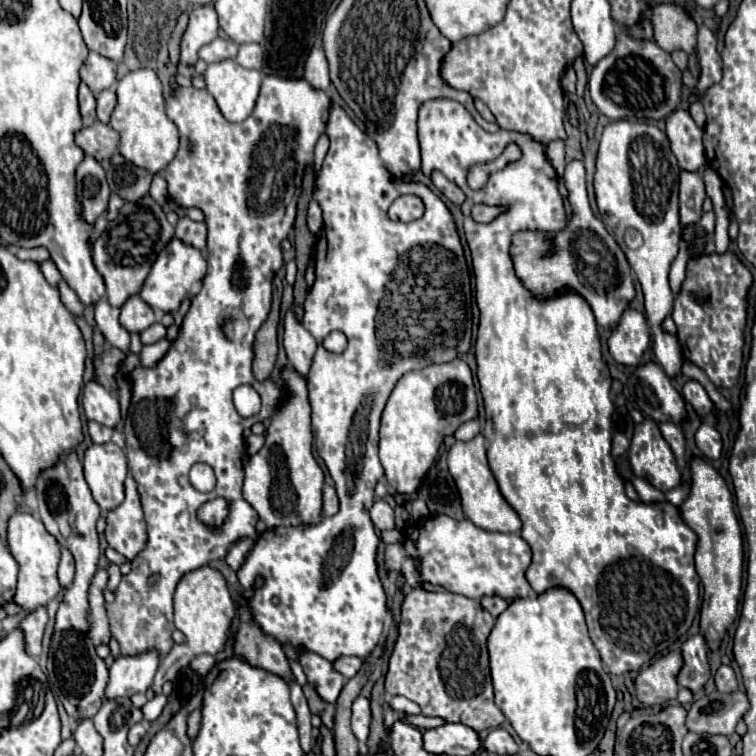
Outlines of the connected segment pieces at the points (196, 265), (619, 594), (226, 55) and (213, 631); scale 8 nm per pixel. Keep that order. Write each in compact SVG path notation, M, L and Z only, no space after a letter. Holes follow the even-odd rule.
M174 239L170 241L170 245L166 245L166 249L160 251L156 263L152 265L152 271L150 275L146 277L144 281L144 287L140 291L140 297L152 307L152 309L160 309L164 313L172 313L180 307L180 303L184 301L184 297L188 295L190 287L196 283L196 281L202 281L204 275L206 275L206 269L208 269L208 263L206 263L206 257L194 249L192 245L184 245L182 241Z
M432 99L420 107L418 139L422 149L422 173L430 175L432 169L438 169L466 193L462 205L464 231L472 251L476 303L480 307L476 375L486 409L484 437L488 441L490 469L504 499L520 515L522 539L532 549L532 563L526 569L526 579L538 595L550 587L564 587L580 601L590 639L610 673L622 675L638 671L642 665L668 651L668 647L676 643L694 621L700 593L700 577L694 569L698 535L682 521L680 509L670 501L634 503L624 491L624 483L616 473L616 463L610 453L614 411L610 401L610 373L602 361L590 305L586 305L576 293L562 293L562 297L538 301L514 273L508 249L510 237L516 231L544 229L554 233L566 227L564 201L558 193L556 173L548 163L544 145L514 131L486 133L466 107L452 99ZM510 143L516 143L522 149L522 157L492 173L484 189L472 191L466 183L466 169L476 161L492 161L500 157ZM474 203L508 205L508 211L492 223L482 225L470 217Z
M216 37L212 43L204 45L198 51L198 57L202 57L206 63L216 63L224 59L234 59L238 53L238 43L226 39L226 37Z
M200 567L182 577L182 581L178 583L176 593L174 593L174 625L176 625L176 629L180 629L186 635L186 643L174 645L172 651L162 659L160 669L154 679L154 685L152 685L152 689L156 691L156 697L150 699L142 707L142 713L146 713L146 719L152 719L148 713L162 713L162 709L166 705L166 697L162 695L164 681L174 679L176 673L182 667L186 667L196 655L202 655L202 653L216 655L218 651L222 651L226 647L232 621L234 621L234 601L232 601L232 595L230 595L228 585L220 571L216 571L212 567Z

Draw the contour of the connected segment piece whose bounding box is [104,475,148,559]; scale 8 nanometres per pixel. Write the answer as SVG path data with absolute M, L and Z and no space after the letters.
M132 475L126 479L126 499L106 515L106 539L112 549L128 559L134 559L148 541L146 523L142 515L140 497L136 497L136 481Z

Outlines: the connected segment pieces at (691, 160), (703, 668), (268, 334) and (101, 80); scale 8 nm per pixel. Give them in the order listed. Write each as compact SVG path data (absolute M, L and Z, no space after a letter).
M678 109L666 119L666 135L682 171L698 171L706 163L702 129L696 127L688 111Z
M692 635L682 643L682 655L684 655L684 667L678 675L678 683L682 687L688 687L692 693L702 689L710 677L710 665L708 665L708 649L702 635Z
M272 299L272 311L264 325L258 331L256 343L254 343L254 377L258 381L270 379L274 365L276 365L276 355L278 355L278 343L276 343L276 329L280 321L280 299Z
M90 51L80 69L80 77L90 87L90 91L98 95L100 91L110 89L116 83L116 63Z

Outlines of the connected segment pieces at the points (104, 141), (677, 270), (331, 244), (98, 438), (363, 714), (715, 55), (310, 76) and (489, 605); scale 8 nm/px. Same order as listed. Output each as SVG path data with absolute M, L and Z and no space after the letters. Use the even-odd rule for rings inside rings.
M94 121L94 125L82 127L76 133L76 145L84 153L92 155L96 161L110 159L118 149L118 141L120 141L120 135L110 125L104 125L100 121Z
M682 241L682 245L680 245L680 253L678 253L678 257L674 259L672 269L670 269L670 275L668 275L670 289L672 289L674 295L678 293L680 285L682 285L682 281L684 281L684 277L686 277L686 261L688 261L688 243Z
M332 103L332 111L326 123L326 135L330 137L330 149L324 157L324 163L314 179L312 199L320 205L324 215L324 231L316 239L316 281L306 297L304 303L304 319L302 325L310 331L316 339L318 349L312 357L312 367L308 371L308 391L312 403L312 431L316 435L316 449L322 461L328 467L328 473L334 481L340 511L332 517L322 517L318 523L296 525L296 527L276 527L262 533L246 557L242 569L238 569L237 577L240 585L245 589L254 587L256 577L264 579L264 585L254 589L250 599L250 607L254 613L254 621L264 633L270 633L278 643L288 643L294 649L304 647L310 649L330 663L340 655L356 655L368 657L370 651L378 645L382 637L384 617L388 613L386 593L382 581L378 577L376 565L376 551L380 537L374 531L370 521L368 509L374 505L374 487L384 477L384 469L378 459L378 425L384 405L396 385L396 381L408 373L424 369L432 363L448 363L470 349L470 313L442 313L446 321L442 321L442 329L446 329L446 337L438 341L438 349L414 349L414 353L386 353L382 349L382 341L378 341L378 301L382 301L382 293L386 293L386 281L394 277L394 269L398 269L398 257L402 253L410 253L414 245L442 245L442 249L450 249L454 257L462 257L464 249L460 243L460 235L454 223L450 209L444 201L432 193L424 183L416 181L402 181L392 177L392 173L382 165L378 155L378 147L372 139L368 139L362 129L348 117L348 113ZM400 195L418 195L424 201L424 215L416 221L402 223L388 219L388 207ZM330 331L342 331L348 339L348 347L342 353L330 353L324 349L322 341L328 337ZM360 407L368 409L368 441L362 463L350 467L346 459L346 443L348 433L354 423L354 415ZM272 597L278 597L280 603L274 605Z
M90 421L88 423L88 433L90 433L90 437L92 437L94 443L108 443L114 431L108 429L108 427L104 427L104 425L98 425L98 423Z
M358 697L352 705L352 731L358 741L368 741L370 732L370 700Z
M708 27L698 29L698 63L700 63L700 81L698 91L704 93L710 85L718 83L722 79L722 59L716 49L716 37Z
M312 49L310 57L306 59L306 73L304 73L306 81L314 87L314 89L322 89L326 91L330 85L328 79L328 63L326 63L326 55L322 49Z
M482 597L480 603L492 617L498 617L508 607L508 601L502 597Z

